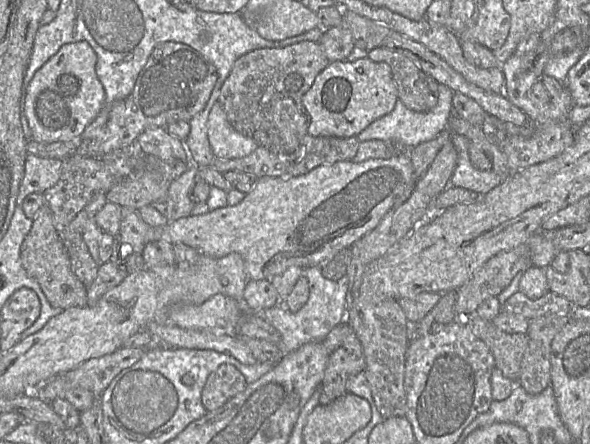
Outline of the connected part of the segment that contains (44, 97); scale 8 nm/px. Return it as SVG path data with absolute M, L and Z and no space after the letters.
M86 41L68 43L37 70L26 87L24 113L31 130L32 138L39 143L77 140L87 125L99 114L105 104L105 90L99 81L95 66L97 55Z

